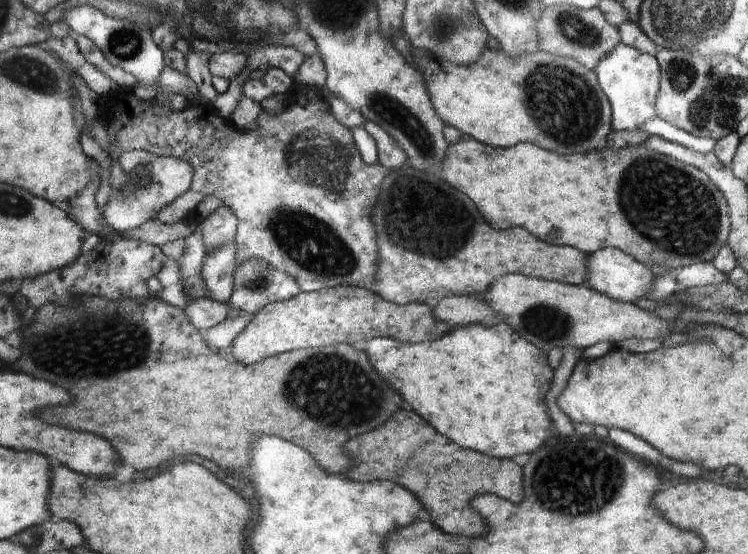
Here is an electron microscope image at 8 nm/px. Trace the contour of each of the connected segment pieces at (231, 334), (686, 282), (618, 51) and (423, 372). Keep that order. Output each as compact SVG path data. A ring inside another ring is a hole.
M238 311L233 318L227 317L214 327L203 329L202 337L207 345L220 356L230 354L230 346L233 345L234 339L252 322L255 314Z
M709 262L680 267L673 271L673 274L680 292L687 288L717 285L728 281L727 276Z
M621 42L593 68L599 85L611 103L611 125L616 131L643 130L657 116L656 99L659 91L660 67L655 56L640 52Z
M506 322L494 325L493 327L487 327L484 325L474 324L464 325L458 327L458 330L446 334L444 338L436 340L436 342L422 342L422 344L406 344L406 342L396 342L396 339L392 340L392 337L374 337L368 340L366 344L366 354L368 358L372 358L372 366L376 366L376 370L380 370L382 378L388 380L388 384L396 386L396 390L400 390L402 398L418 412L418 414L424 414L424 418L428 418L428 422L432 422L432 426L436 426L436 430L440 430L440 434L444 434L446 438L452 438L452 442L456 442L458 446L464 446L464 448L479 450L485 455L491 455L492 457L498 457L499 459L511 459L518 454L524 454L524 452L534 452L542 442L546 442L550 438L550 416L546 412L546 404L544 404L544 396L546 396L546 386L550 386L552 378L554 378L554 372L550 363L548 354L541 351L536 345L529 343L519 331L515 330L515 327L510 326Z

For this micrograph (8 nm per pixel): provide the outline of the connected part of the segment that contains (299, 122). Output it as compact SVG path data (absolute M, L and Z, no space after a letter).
M294 82L290 90L286 92L287 106L279 115L269 115L263 110L260 118L257 120L257 126L254 129L244 130L237 127L230 118L225 119L217 114L217 108L212 102L196 103L196 106L189 106L184 111L165 111L160 107L155 100L146 101L136 96L132 88L118 90L116 94L102 98L101 109L98 111L96 122L92 126L92 135L98 141L99 145L109 154L108 140L116 140L121 144L122 152L125 150L142 149L155 154L175 154L185 156L185 161L193 168L193 179L187 191L176 197L171 203L168 203L161 211L156 219L161 223L174 224L180 221L186 221L188 218L195 218L198 205L203 198L210 195L216 195L222 205L229 206L237 218L237 231L235 234L235 246L232 249L237 254L237 266L244 261L258 260L266 261L268 265L283 270L292 278L299 282L299 286L305 293L312 291L320 291L335 286L353 286L362 287L374 291L376 281L379 274L379 253L378 242L374 236L374 226L370 220L370 212L378 200L380 194L380 184L384 180L384 176L388 174L387 167L384 167L380 162L374 164L366 164L361 157L360 151L354 142L351 130L340 123L331 110L331 105L326 98L320 93L319 89L314 87L302 86Z

